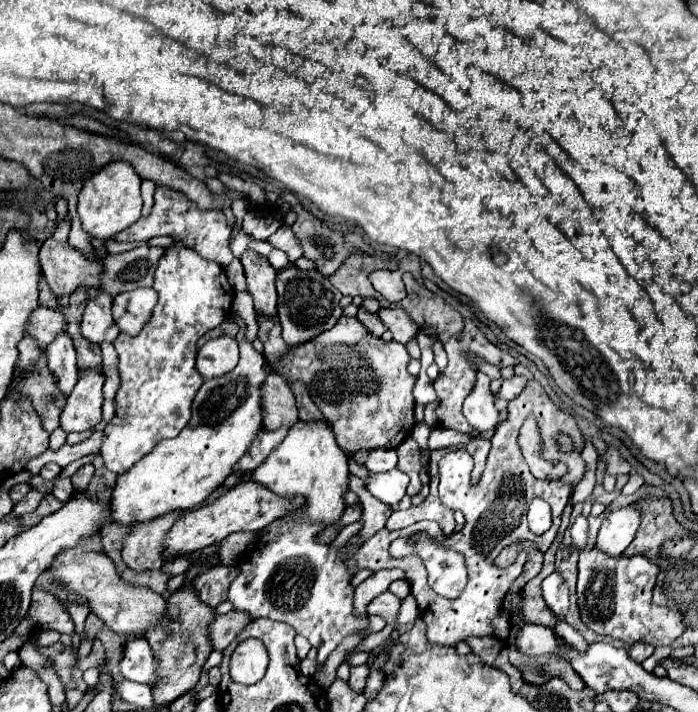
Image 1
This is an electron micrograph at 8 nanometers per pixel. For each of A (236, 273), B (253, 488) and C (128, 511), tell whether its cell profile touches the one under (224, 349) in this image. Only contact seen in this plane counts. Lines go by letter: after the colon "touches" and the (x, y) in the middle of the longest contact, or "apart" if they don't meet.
A: apart
B: apart
C: touches (234, 366)

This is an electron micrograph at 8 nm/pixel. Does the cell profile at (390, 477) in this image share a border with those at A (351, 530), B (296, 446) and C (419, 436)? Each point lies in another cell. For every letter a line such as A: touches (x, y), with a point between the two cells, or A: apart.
A: apart
B: touches (348, 466)
C: apart

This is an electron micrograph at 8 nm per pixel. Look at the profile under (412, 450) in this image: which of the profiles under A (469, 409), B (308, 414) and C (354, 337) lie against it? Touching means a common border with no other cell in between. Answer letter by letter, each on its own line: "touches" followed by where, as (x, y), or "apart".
A: apart
B: apart
C: touches (402, 441)

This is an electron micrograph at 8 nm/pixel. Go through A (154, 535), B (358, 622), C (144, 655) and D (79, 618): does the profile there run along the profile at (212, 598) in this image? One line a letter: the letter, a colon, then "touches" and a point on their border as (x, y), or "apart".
A: apart
B: touches (232, 580)
C: apart
D: apart

